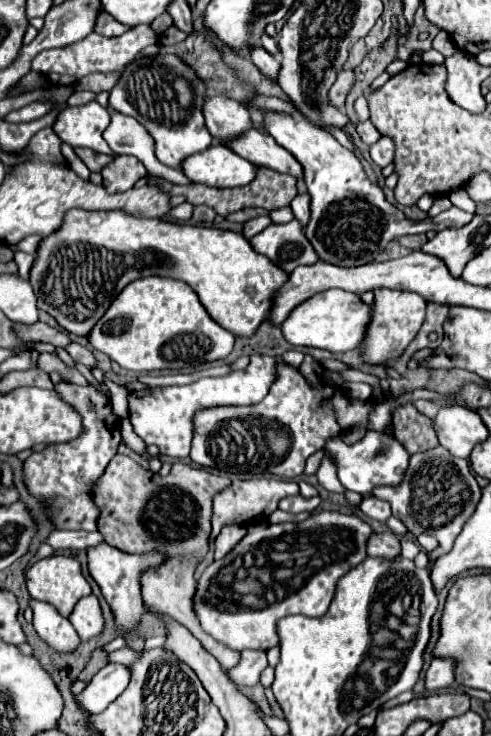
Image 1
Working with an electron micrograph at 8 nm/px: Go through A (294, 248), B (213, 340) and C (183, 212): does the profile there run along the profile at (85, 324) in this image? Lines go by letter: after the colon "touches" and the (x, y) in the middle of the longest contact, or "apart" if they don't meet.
A: touches (267, 257)
B: touches (174, 279)
C: touches (175, 221)

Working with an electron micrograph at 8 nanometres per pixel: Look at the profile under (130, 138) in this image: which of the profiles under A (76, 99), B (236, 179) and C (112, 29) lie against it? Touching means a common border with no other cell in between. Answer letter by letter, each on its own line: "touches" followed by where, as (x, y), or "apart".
A: apart
B: touches (187, 176)
C: apart

